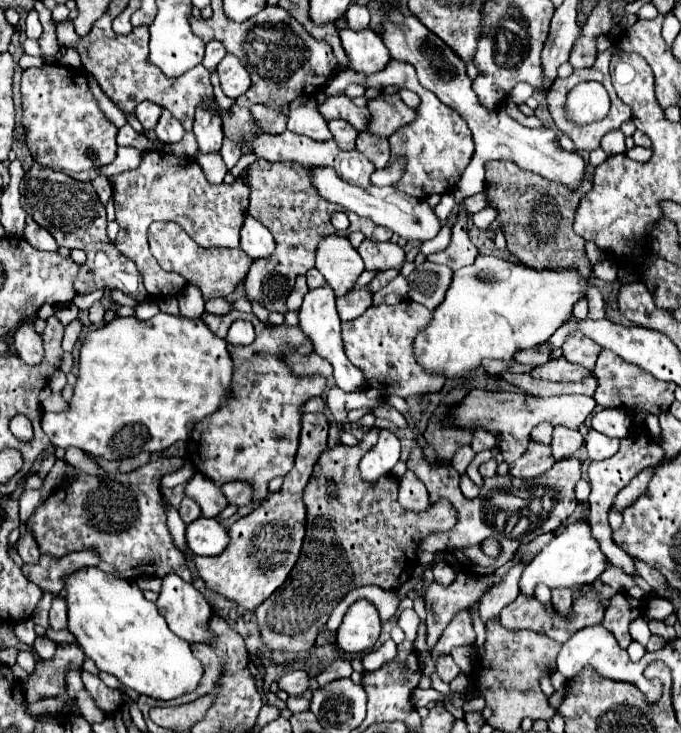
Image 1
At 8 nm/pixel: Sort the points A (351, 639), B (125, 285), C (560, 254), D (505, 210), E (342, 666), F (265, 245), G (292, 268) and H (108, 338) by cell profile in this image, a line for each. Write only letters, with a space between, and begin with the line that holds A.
A
B
C D
E
F
G
H

